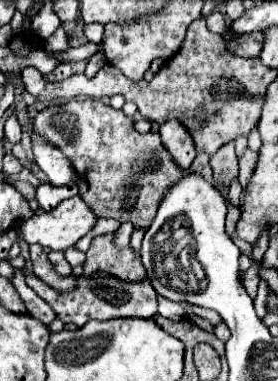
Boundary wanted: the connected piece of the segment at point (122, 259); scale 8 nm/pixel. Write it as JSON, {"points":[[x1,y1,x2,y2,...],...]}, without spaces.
{"points":[[101,235,95,237,85,259,85,275,91,275,95,271,107,271,119,279,143,279,145,269,141,263,141,257,135,255,131,249,117,251,111,245,113,235]]}

